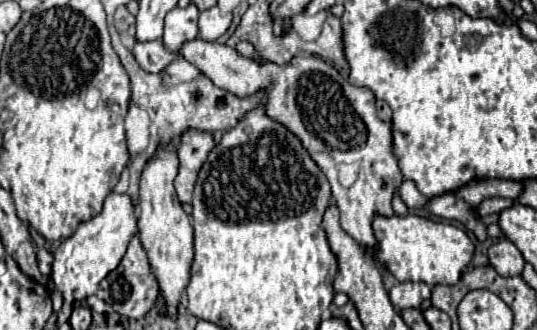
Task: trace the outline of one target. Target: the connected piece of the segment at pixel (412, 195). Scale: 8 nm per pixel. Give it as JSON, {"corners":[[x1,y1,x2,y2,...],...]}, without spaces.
{"corners":[[402,182,400,188,398,188,398,196,402,198,402,202,408,206,408,208,418,208,418,206,424,206,428,200,422,198,422,194,418,192,418,188,414,186,414,182]]}

